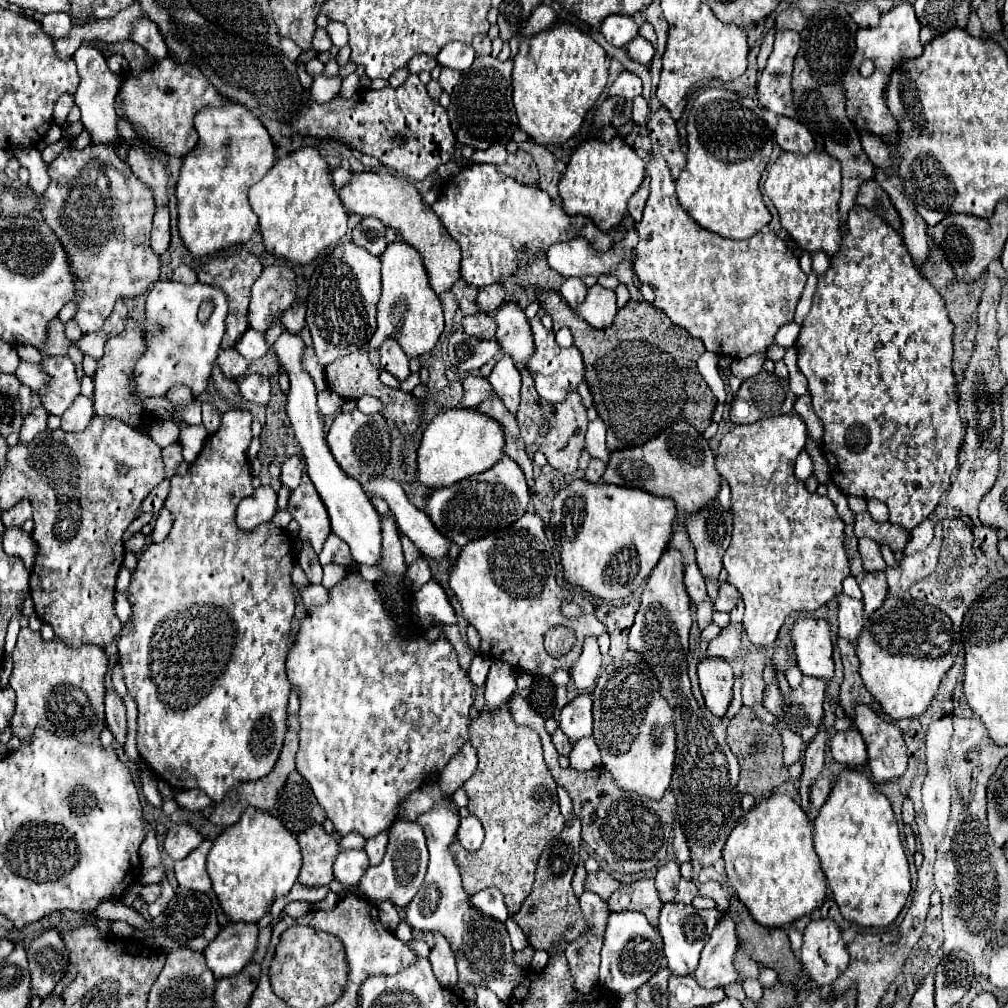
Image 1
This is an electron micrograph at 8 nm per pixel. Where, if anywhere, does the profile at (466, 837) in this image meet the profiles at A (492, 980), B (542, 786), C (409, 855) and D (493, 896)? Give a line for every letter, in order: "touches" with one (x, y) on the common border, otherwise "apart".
A: touches (458, 828)
B: touches (483, 830)
C: apart
D: apart

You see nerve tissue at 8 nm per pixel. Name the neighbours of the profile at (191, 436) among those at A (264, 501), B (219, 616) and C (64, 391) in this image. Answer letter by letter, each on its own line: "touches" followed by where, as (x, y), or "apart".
A: apart
B: touches (199, 451)
C: apart

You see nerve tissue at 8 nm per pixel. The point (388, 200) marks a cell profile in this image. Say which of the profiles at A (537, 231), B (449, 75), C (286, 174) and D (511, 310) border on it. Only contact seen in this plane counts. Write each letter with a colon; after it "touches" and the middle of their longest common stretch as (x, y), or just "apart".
A: touches (451, 238)
B: apart
C: touches (342, 202)
D: apart

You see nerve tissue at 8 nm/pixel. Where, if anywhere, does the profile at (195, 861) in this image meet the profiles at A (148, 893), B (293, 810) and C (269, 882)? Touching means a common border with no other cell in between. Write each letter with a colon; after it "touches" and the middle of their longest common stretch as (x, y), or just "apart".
A: apart
B: apart
C: touches (206, 868)

